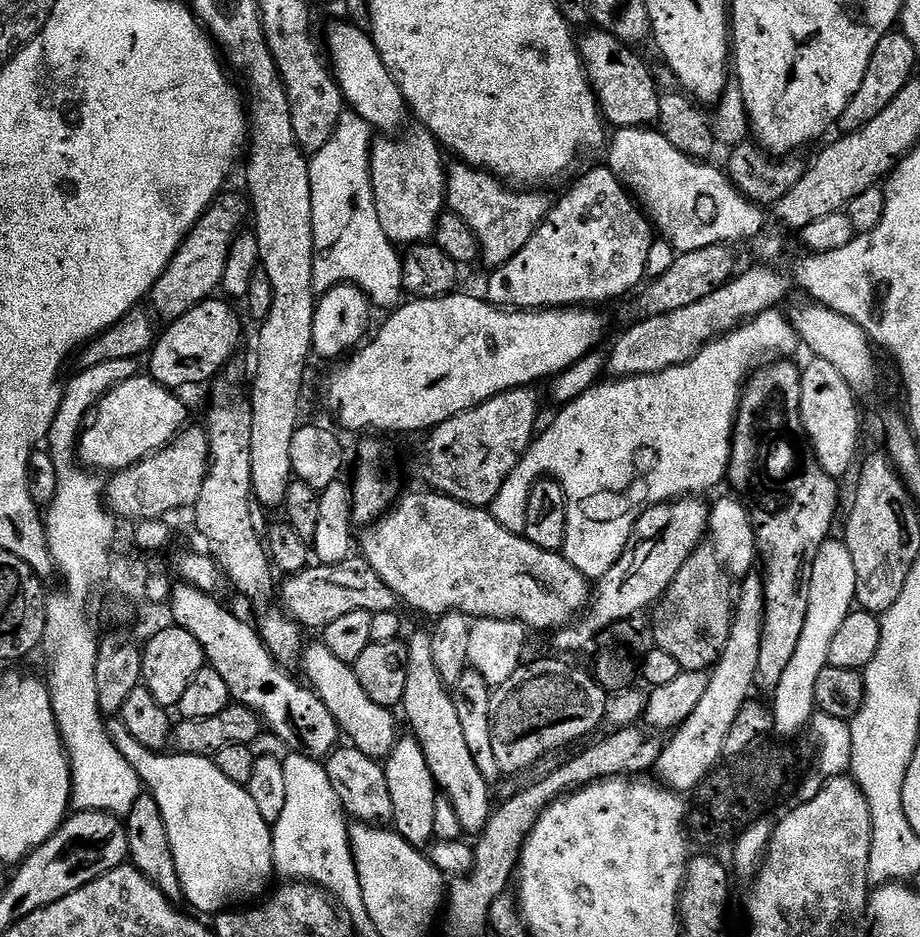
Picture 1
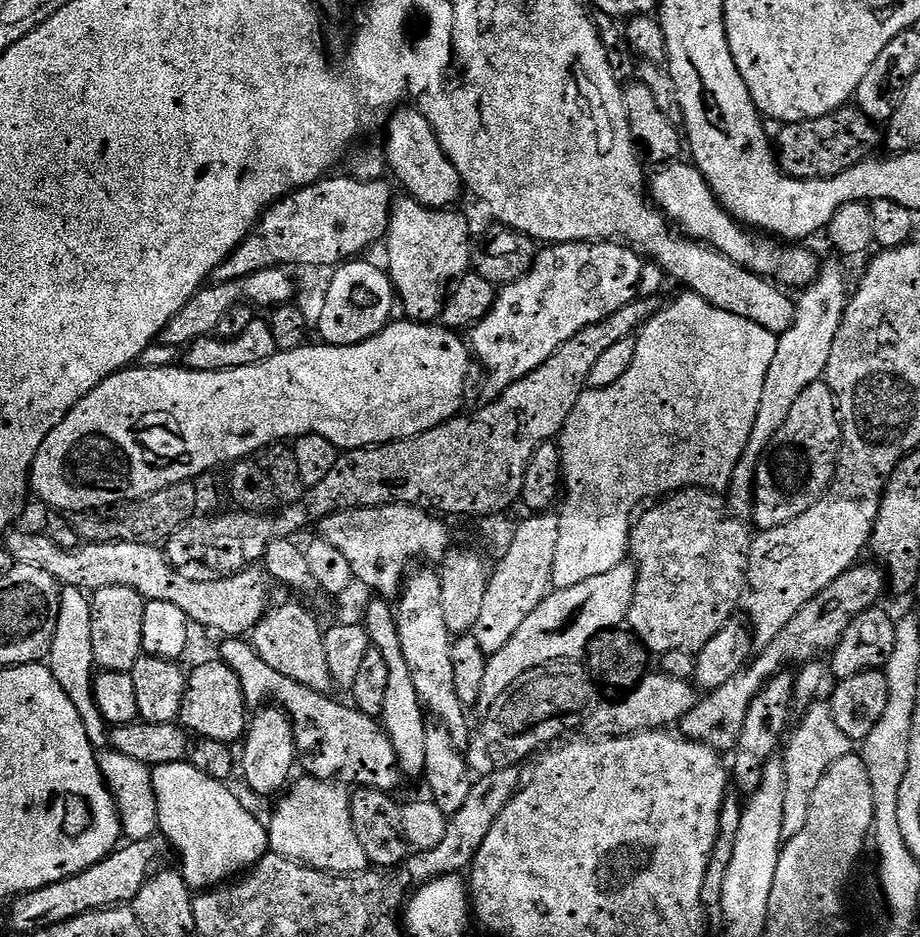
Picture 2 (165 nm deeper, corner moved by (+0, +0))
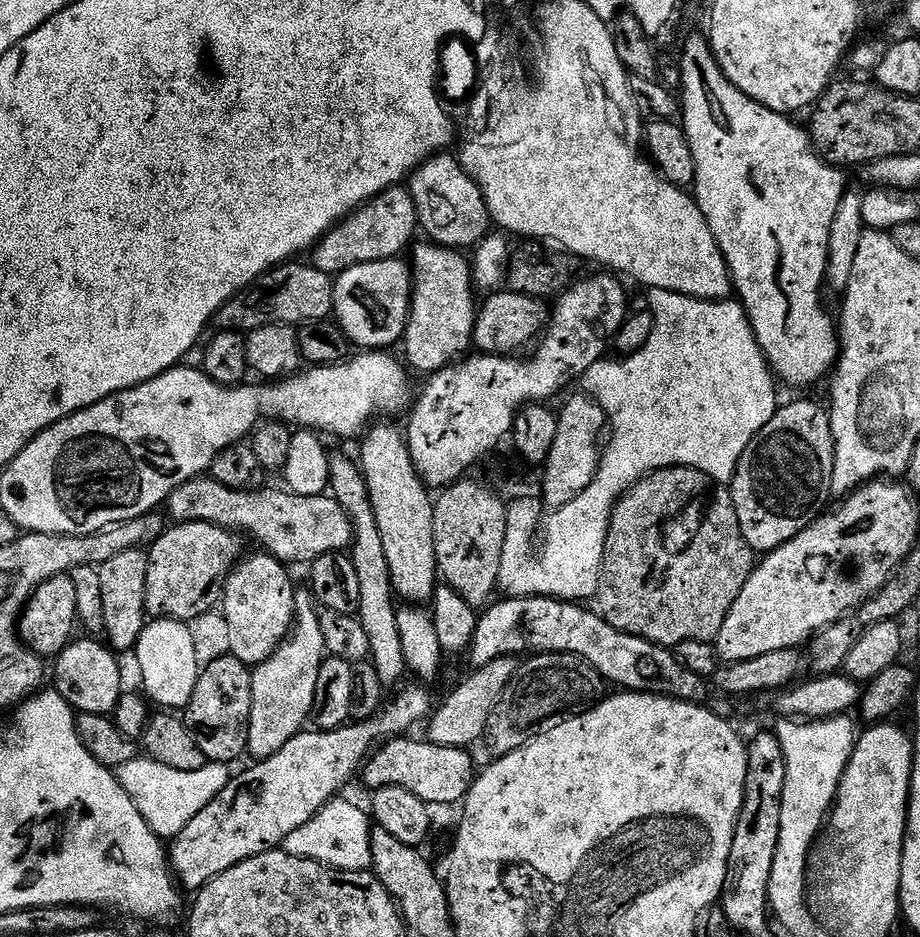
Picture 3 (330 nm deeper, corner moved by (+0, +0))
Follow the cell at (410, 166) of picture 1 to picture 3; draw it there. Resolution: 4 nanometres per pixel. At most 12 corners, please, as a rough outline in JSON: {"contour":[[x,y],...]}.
{"contour":[[435,242],[410,252],[402,349],[413,373],[473,347],[469,257]]}

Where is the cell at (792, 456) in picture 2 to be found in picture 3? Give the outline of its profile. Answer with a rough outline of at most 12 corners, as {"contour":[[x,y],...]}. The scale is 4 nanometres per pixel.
{"contour":[[781,403],[730,485],[753,553],[829,507],[829,409]]}

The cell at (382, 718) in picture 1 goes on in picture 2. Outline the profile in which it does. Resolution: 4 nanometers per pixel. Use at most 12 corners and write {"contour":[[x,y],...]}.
{"contour":[[300,604],[271,609],[250,633],[264,662],[331,693],[324,632]]}

